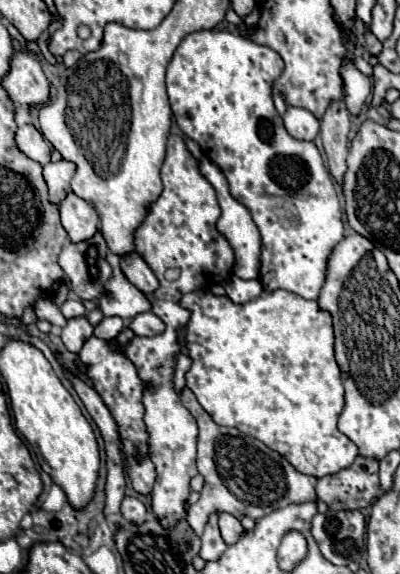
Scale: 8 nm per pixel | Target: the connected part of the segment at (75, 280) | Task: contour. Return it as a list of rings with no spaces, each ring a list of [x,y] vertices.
[[[101,232],[89,242],[67,244],[59,254],[59,266],[71,282],[71,292],[79,300],[97,300],[103,284],[111,278],[111,266],[105,262],[107,244]]]

